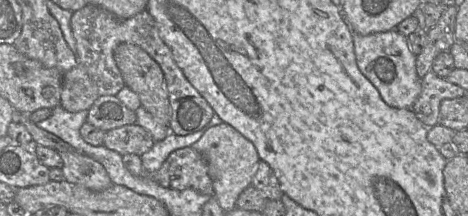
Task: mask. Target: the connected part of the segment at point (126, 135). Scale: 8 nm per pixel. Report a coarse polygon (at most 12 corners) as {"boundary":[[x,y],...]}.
{"boundary":[[135,123],[107,131],[103,145],[141,156],[154,143]]}

